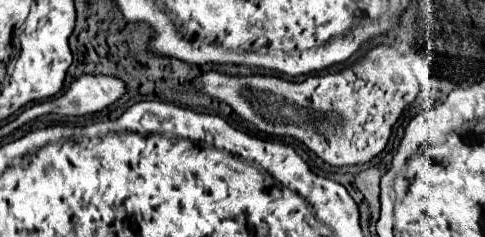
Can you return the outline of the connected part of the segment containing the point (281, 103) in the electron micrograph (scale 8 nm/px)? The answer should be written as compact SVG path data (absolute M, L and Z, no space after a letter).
M379 44L373 46L361 60L351 64L335 74L310 74L303 81L286 80L279 76L229 76L219 72L207 72L197 76L191 84L197 90L203 90L211 98L217 98L233 108L243 120L249 120L259 130L275 136L291 136L303 142L311 152L315 152L323 162L331 166L355 166L365 164L385 150L391 128L401 116L403 108L409 106L419 94L419 84L413 80L413 72L403 54L399 54L393 46Z

